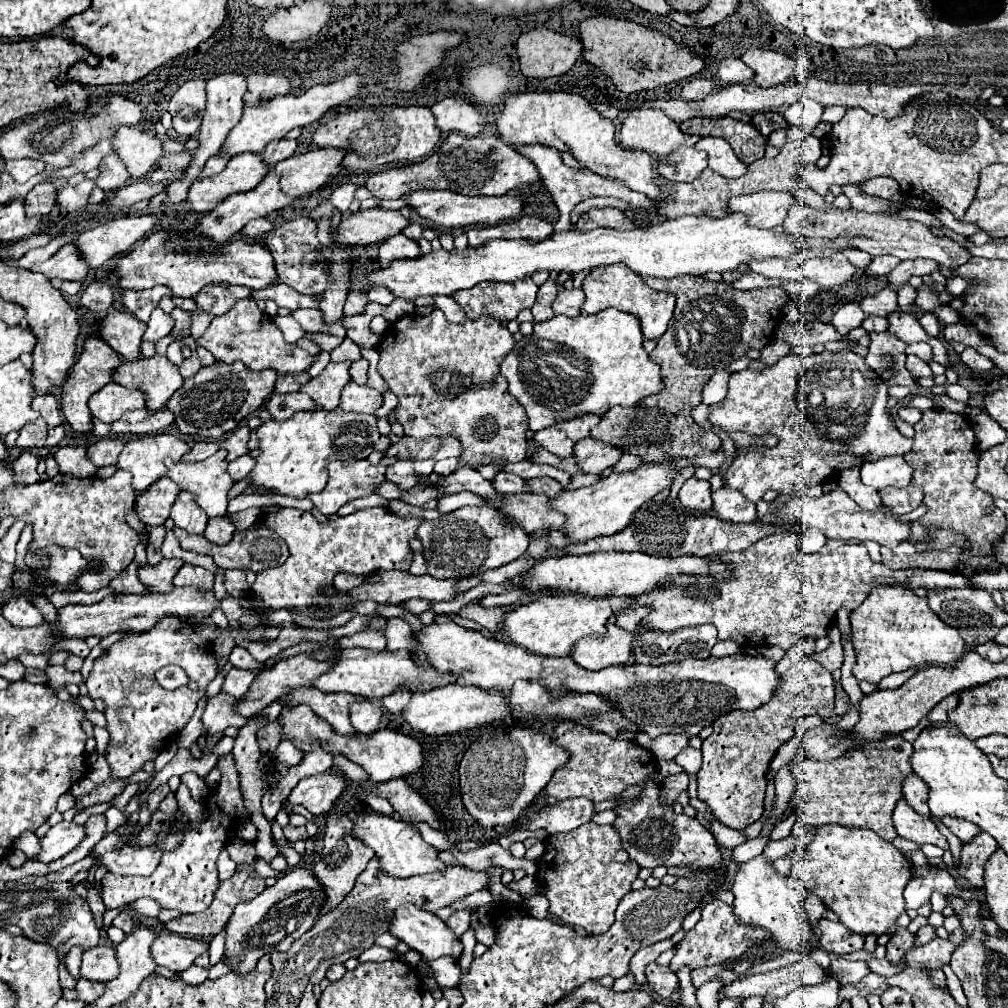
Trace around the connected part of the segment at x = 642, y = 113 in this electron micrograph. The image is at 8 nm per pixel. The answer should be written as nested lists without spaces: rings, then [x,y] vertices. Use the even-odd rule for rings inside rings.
[[[637,109],[621,125],[621,145],[633,151],[647,151],[655,155],[667,155],[679,149],[679,145],[693,147],[699,137],[683,133],[679,123],[669,119],[661,109]]]

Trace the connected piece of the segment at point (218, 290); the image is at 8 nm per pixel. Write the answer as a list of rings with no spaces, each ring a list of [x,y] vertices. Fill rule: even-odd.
[[[207,285],[203,293],[197,293],[197,307],[211,315],[227,313],[239,299],[251,295],[251,289],[241,285]]]

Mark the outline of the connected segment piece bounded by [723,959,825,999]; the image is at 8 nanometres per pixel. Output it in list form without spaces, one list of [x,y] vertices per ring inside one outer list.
[[[805,959],[769,973],[759,973],[733,981],[723,987],[725,999],[747,999],[747,997],[785,997],[797,987],[815,985],[825,979],[823,969],[813,961]]]

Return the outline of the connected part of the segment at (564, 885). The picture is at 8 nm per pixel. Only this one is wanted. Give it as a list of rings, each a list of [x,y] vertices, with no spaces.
[[[587,823],[579,829],[573,829],[571,833],[553,833],[551,837],[545,839],[543,845],[545,845],[545,853],[539,859],[537,879],[539,885],[547,889],[545,897],[551,903],[549,913],[571,927],[583,927],[589,935],[605,933],[615,921],[615,909],[619,905],[619,899],[623,899],[623,895],[631,891],[631,883],[637,879],[641,869],[639,865],[635,865],[635,861],[627,857],[627,853],[623,853],[619,833],[615,833],[613,825]]]

